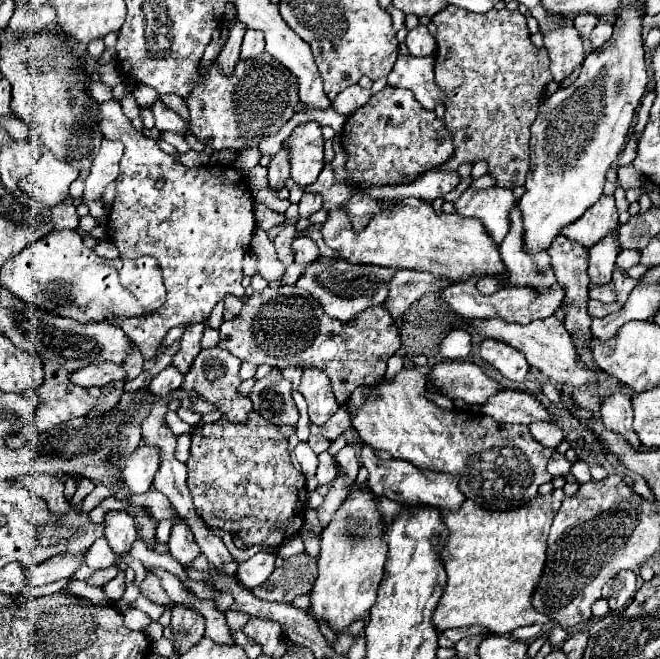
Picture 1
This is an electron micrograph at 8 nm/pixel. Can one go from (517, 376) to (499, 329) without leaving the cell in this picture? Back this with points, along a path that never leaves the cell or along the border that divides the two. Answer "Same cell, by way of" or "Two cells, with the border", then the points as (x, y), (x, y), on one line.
Two cells, with the border (483, 340), (499, 340), (509, 344), (526, 357), (531, 367)

